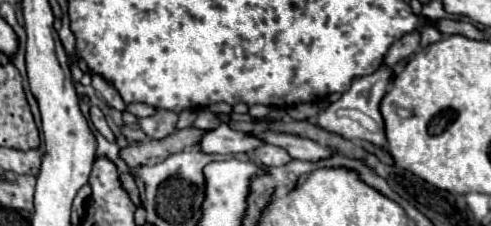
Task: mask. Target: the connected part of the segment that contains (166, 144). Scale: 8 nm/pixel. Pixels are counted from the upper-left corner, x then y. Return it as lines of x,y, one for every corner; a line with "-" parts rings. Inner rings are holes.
189,127
189,129
177,131
165,139
159,139
159,141
129,143
127,147
123,147
119,151
119,155
127,163
127,167
131,167
131,169
137,169
141,165
155,165
177,151
183,151
187,147
195,147
199,143
201,135
203,135
203,131

